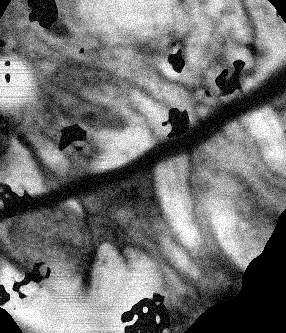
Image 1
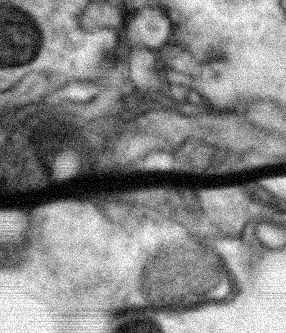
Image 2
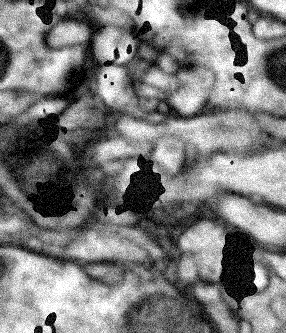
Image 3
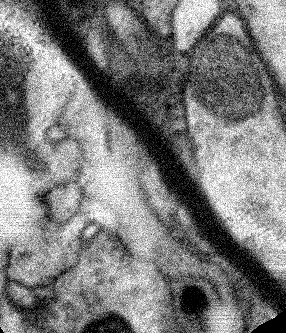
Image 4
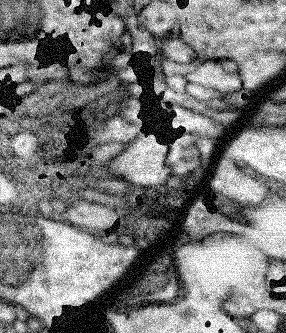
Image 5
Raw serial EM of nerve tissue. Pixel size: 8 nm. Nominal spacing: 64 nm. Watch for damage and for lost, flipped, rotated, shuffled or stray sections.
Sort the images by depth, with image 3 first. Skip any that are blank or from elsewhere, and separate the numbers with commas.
3, 2, 5, 1, 4

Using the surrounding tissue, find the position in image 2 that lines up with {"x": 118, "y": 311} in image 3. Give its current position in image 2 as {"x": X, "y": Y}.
{"x": 137, "y": 266}

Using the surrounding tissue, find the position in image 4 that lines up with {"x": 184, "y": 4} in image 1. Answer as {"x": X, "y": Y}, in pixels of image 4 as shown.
{"x": 61, "y": 268}

